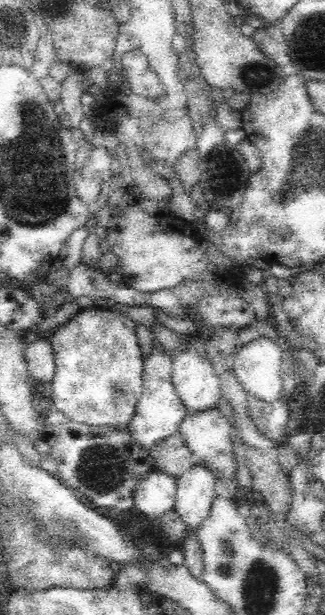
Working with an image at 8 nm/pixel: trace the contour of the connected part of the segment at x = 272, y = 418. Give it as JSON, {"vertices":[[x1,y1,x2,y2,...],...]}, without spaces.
{"vertices":[[248,395,247,413,249,413,249,419,253,421,253,425,266,439,279,443,285,438,287,420,289,420,287,398,266,403,264,400]]}

